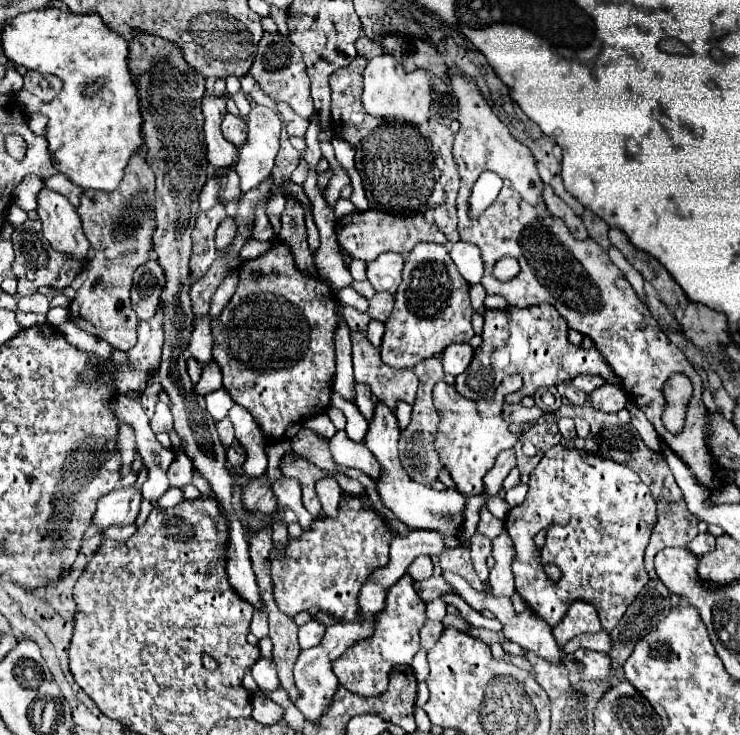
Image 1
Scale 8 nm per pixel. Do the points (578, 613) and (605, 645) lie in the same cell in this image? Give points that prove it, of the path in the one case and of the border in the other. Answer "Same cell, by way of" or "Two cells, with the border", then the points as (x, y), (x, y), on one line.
Two cells, with the border (561, 648), (563, 648), (571, 639), (573, 639), (573, 637), (576, 637), (577, 635), (582, 635), (585, 633), (593, 634), (598, 633), (602, 630)

